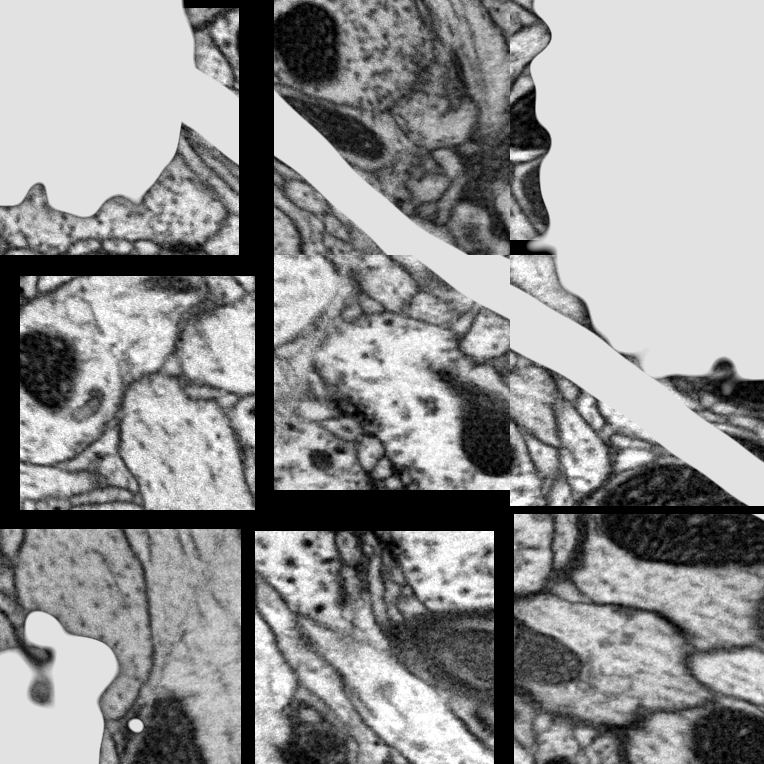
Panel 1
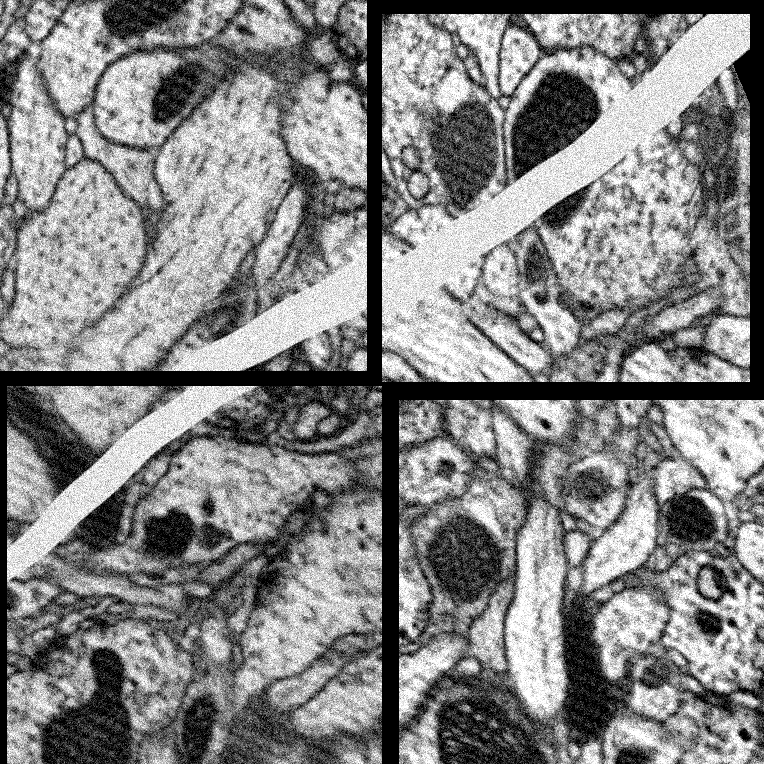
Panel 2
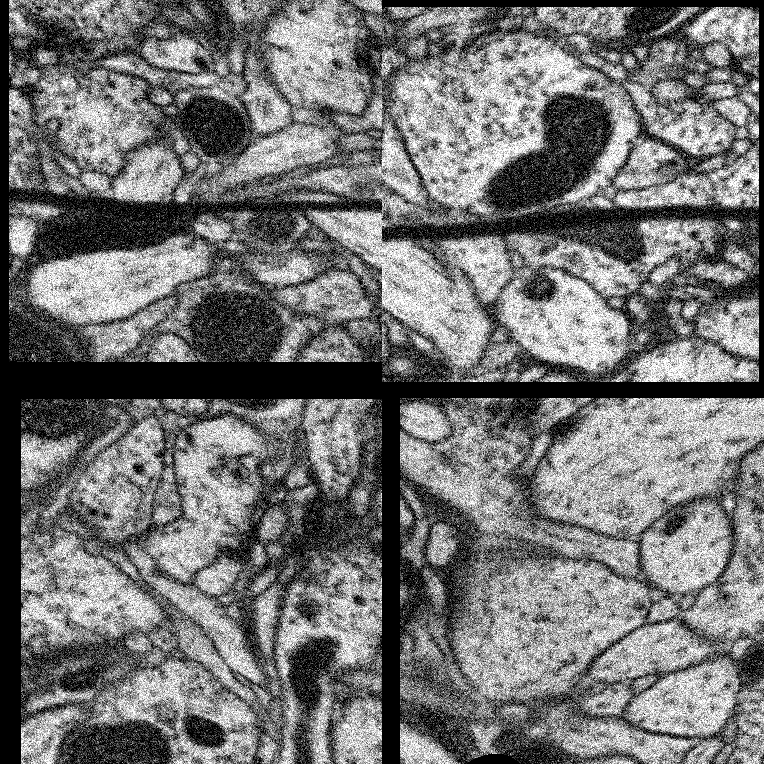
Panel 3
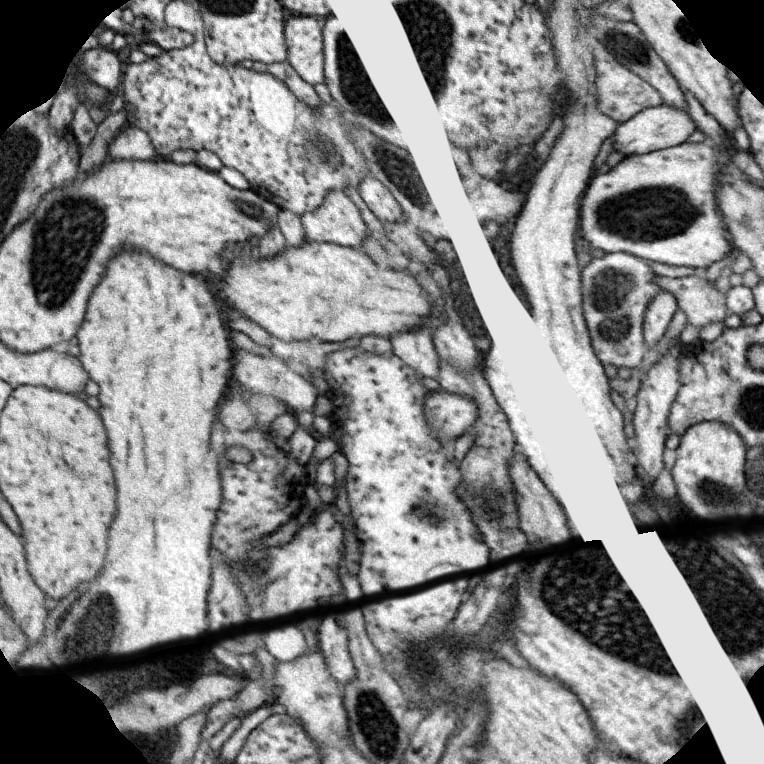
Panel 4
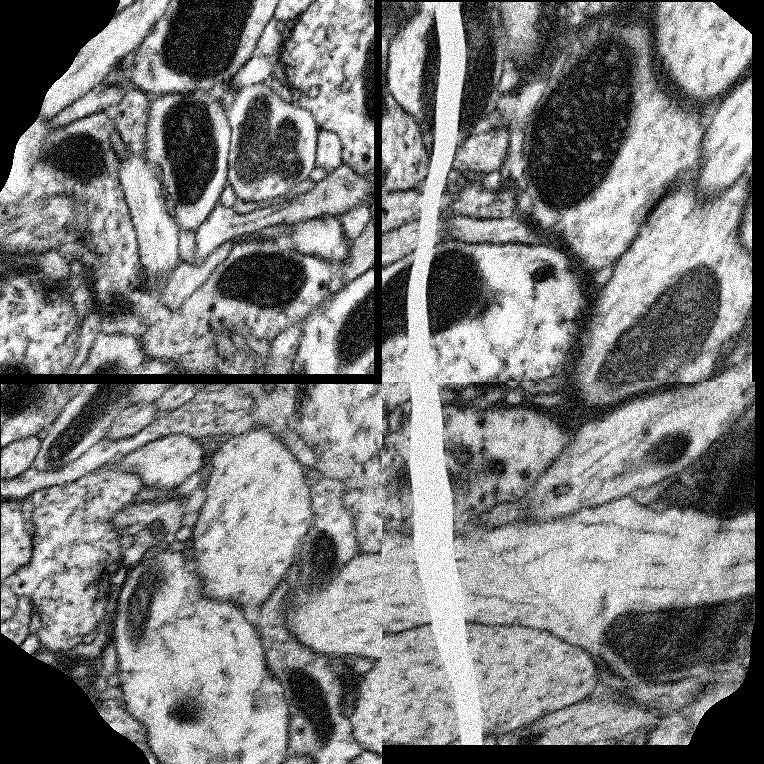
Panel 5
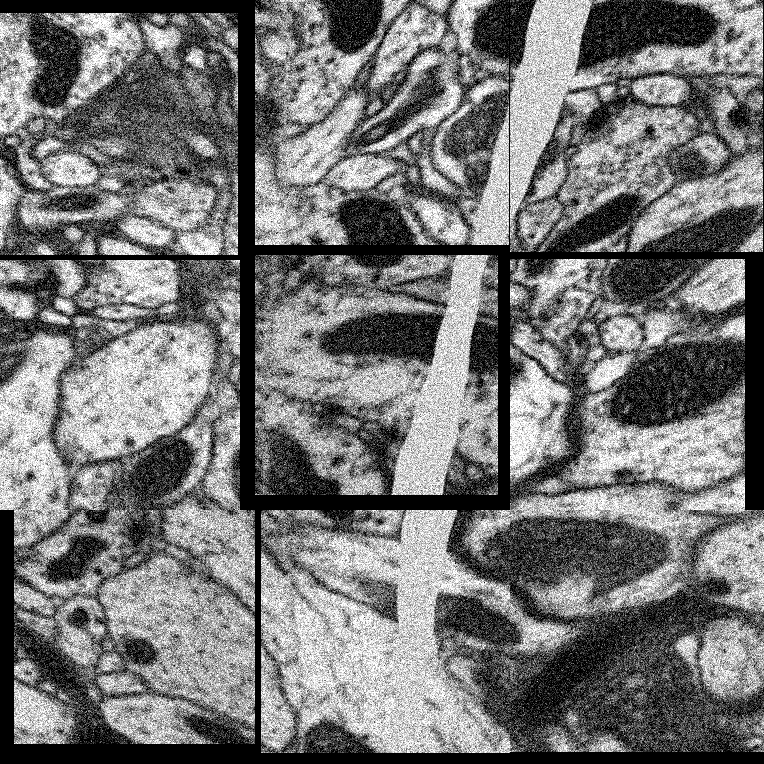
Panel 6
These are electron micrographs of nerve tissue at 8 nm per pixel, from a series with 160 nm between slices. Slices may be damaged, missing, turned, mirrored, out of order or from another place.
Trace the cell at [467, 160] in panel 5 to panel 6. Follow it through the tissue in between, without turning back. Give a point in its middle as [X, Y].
[621, 333]

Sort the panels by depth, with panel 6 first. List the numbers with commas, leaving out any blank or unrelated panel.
6, 5, 1, 4, 2, 3

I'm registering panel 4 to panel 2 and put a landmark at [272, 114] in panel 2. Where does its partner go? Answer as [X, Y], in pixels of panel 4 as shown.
[154, 245]

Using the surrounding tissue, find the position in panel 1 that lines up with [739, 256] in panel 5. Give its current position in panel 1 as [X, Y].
[597, 694]

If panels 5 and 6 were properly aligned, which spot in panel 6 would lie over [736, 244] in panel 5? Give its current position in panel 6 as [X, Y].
[716, 550]

